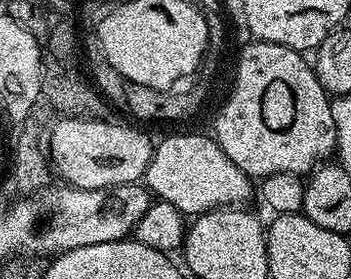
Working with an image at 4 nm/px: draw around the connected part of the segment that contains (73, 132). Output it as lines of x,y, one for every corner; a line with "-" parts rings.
71,116
59,120
61,122
53,128
48,142
46,138
46,154
51,169
55,173
57,170
67,185
77,186
79,190
97,190
131,182
139,183
143,179
152,159
154,142
142,131
113,120

